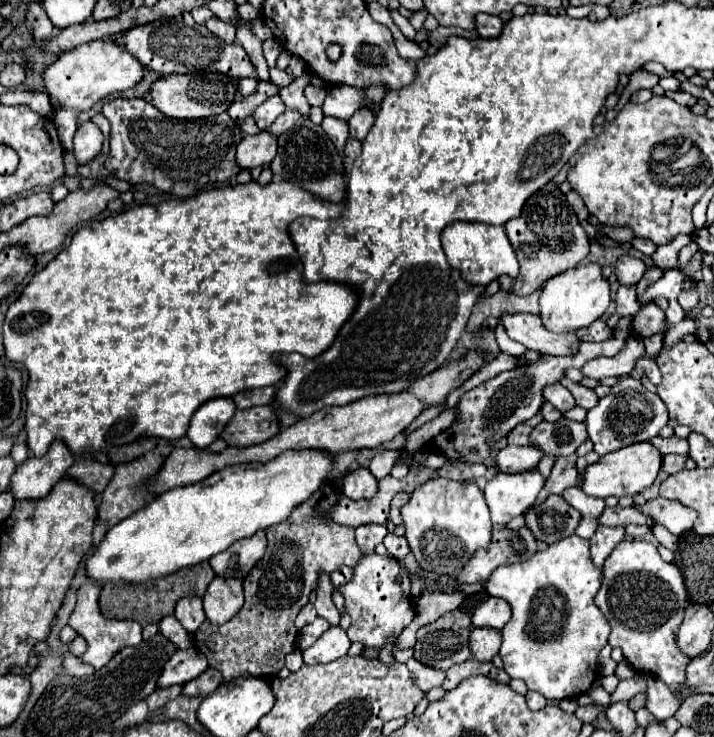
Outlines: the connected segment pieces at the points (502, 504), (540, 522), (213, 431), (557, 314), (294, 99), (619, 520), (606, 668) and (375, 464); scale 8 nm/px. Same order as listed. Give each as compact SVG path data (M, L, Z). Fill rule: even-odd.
M536 468L520 474L498 472L494 478L488 480L484 488L492 522L504 526L514 516L524 514L534 504L542 486L544 478Z
M548 496L540 506L526 512L526 526L532 530L534 538L544 544L554 544L562 538L574 534L580 524L580 512L564 502L562 496Z
M214 398L202 404L188 428L188 438L196 448L206 448L220 438L228 422L236 414L236 404L232 398Z
M588 262L548 280L540 296L540 316L546 328L550 328L552 332L576 332L598 320L608 310L608 304L610 304L610 282L602 276L600 264Z
M308 76L298 78L294 84L290 84L286 88L280 88L280 98L284 100L284 104L292 110L302 112L304 116L308 116L308 112L310 112L310 104L304 98L304 86L306 84L308 84Z
M616 506L616 508L606 508L604 514L600 516L600 524L604 526L628 526L628 524L642 524L642 526L652 526L654 520L640 512L638 508L622 508L622 506Z
M607 644L601 651L598 656L598 662L600 666L600 673L603 676L615 674L617 664L614 663L611 658L612 647Z
M384 450L384 452L376 452L372 462L370 462L370 472L376 478L384 478L390 474L390 470L394 468L394 464L402 458L402 450Z

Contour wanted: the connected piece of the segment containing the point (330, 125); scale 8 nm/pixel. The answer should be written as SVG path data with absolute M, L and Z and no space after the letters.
M324 116L322 128L324 128L324 132L330 136L330 140L336 144L338 152L342 154L342 148L344 148L346 140L348 140L348 124L346 124L344 120L340 120L340 118Z

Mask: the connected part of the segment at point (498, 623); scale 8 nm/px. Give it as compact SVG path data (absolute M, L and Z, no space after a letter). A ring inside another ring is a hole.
M488 598L472 614L472 626L488 626L502 630L512 618L510 604L502 598Z

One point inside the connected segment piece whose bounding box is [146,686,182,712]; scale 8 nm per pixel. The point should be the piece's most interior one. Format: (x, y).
(162, 696)

